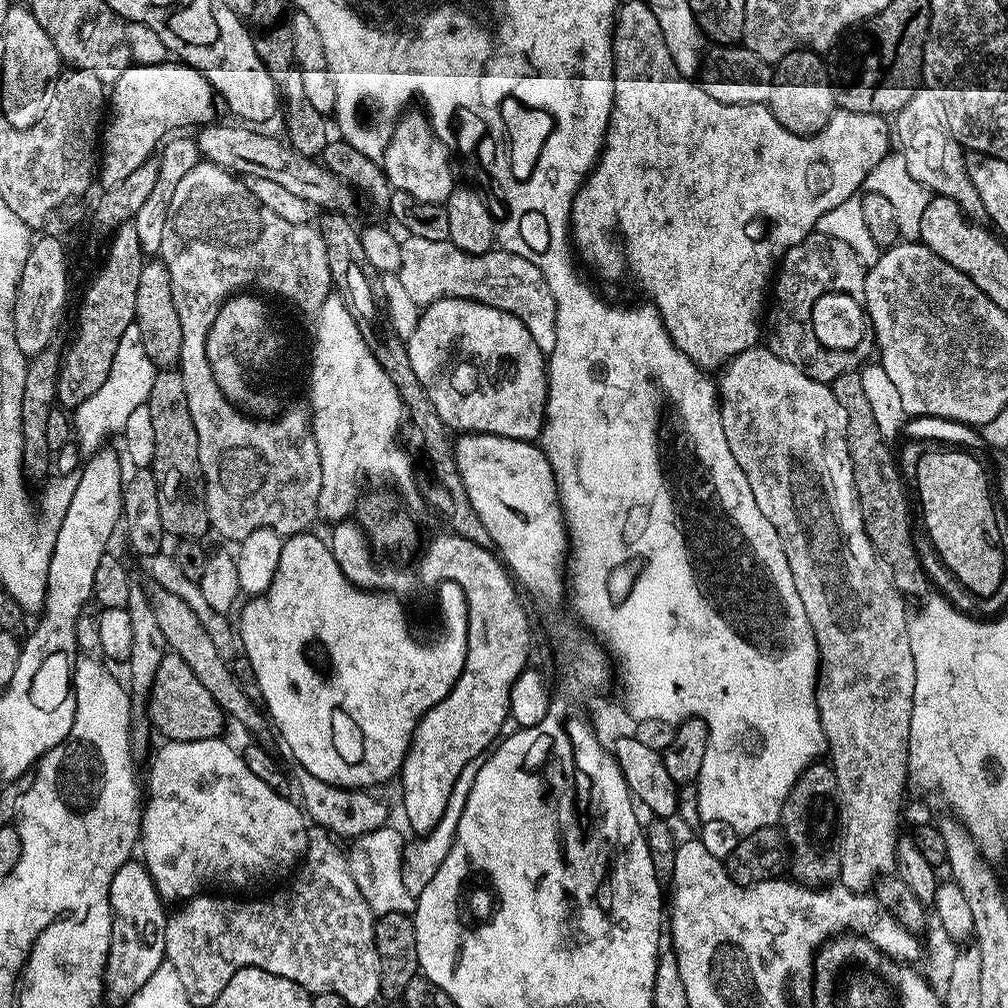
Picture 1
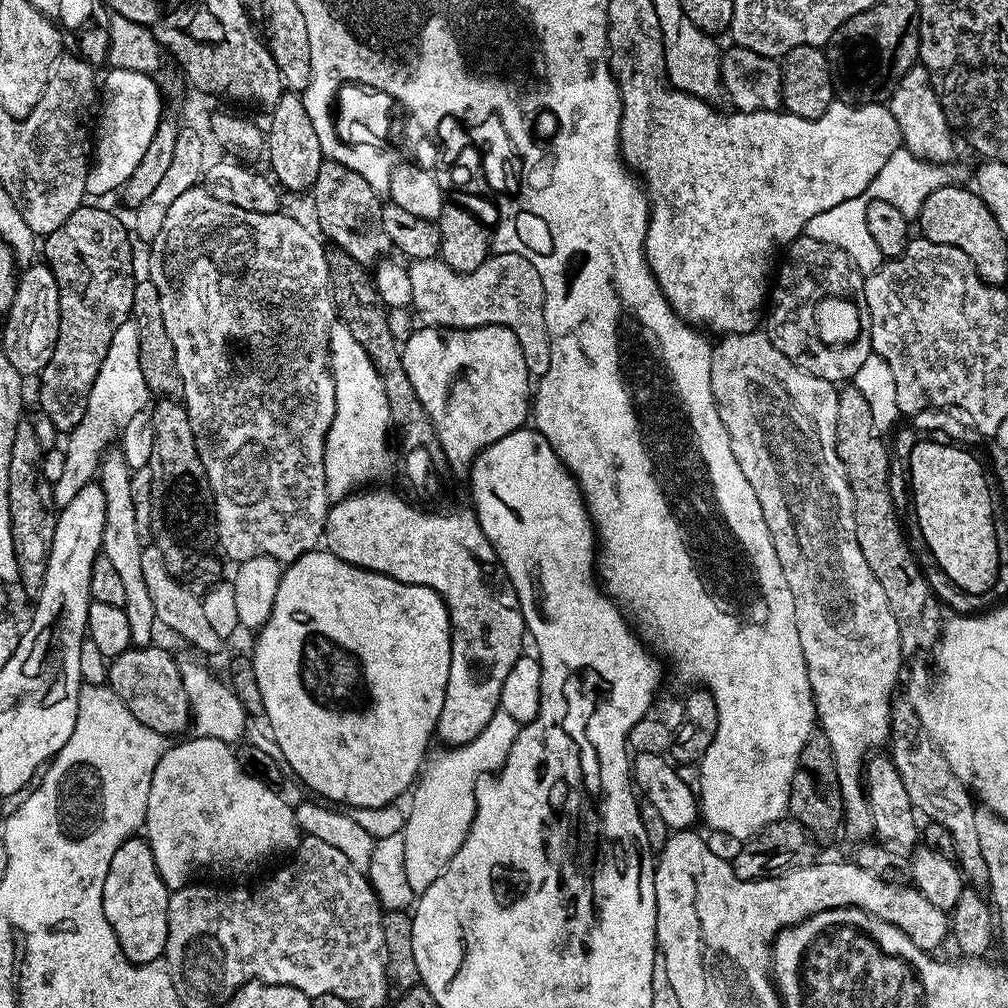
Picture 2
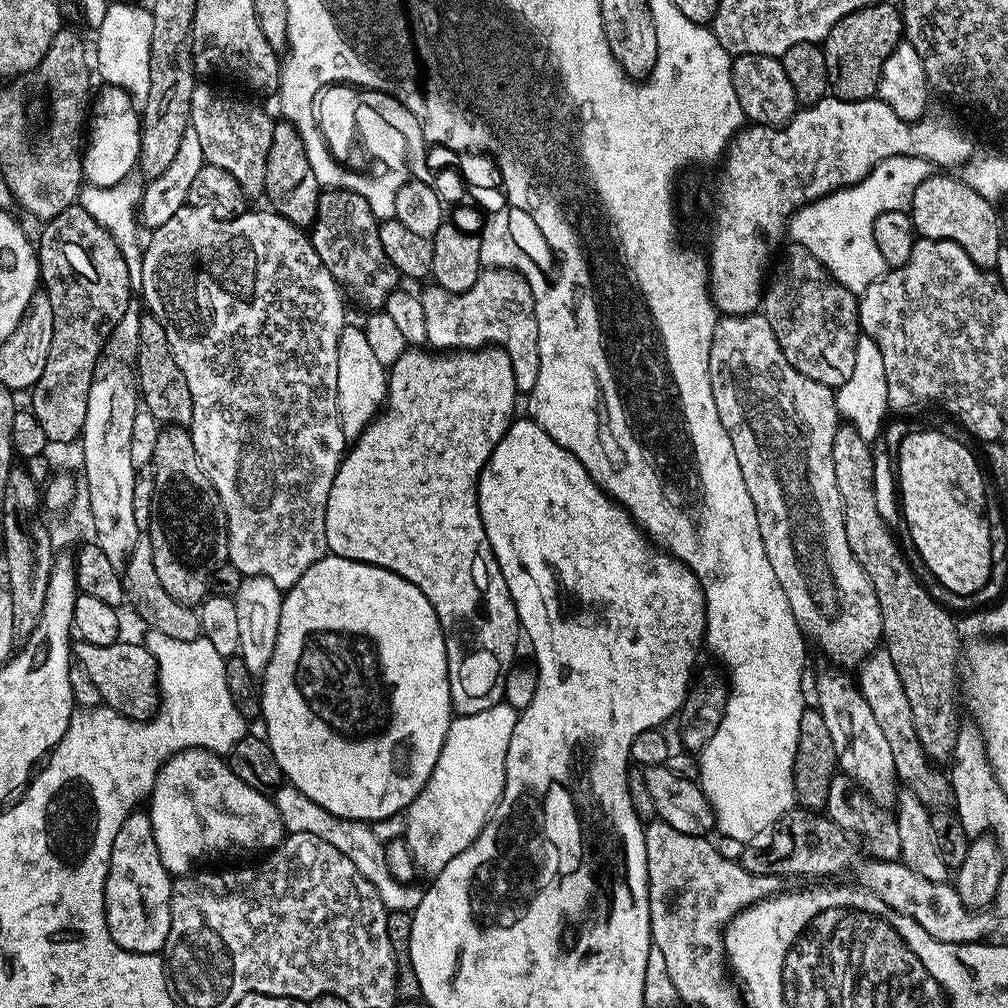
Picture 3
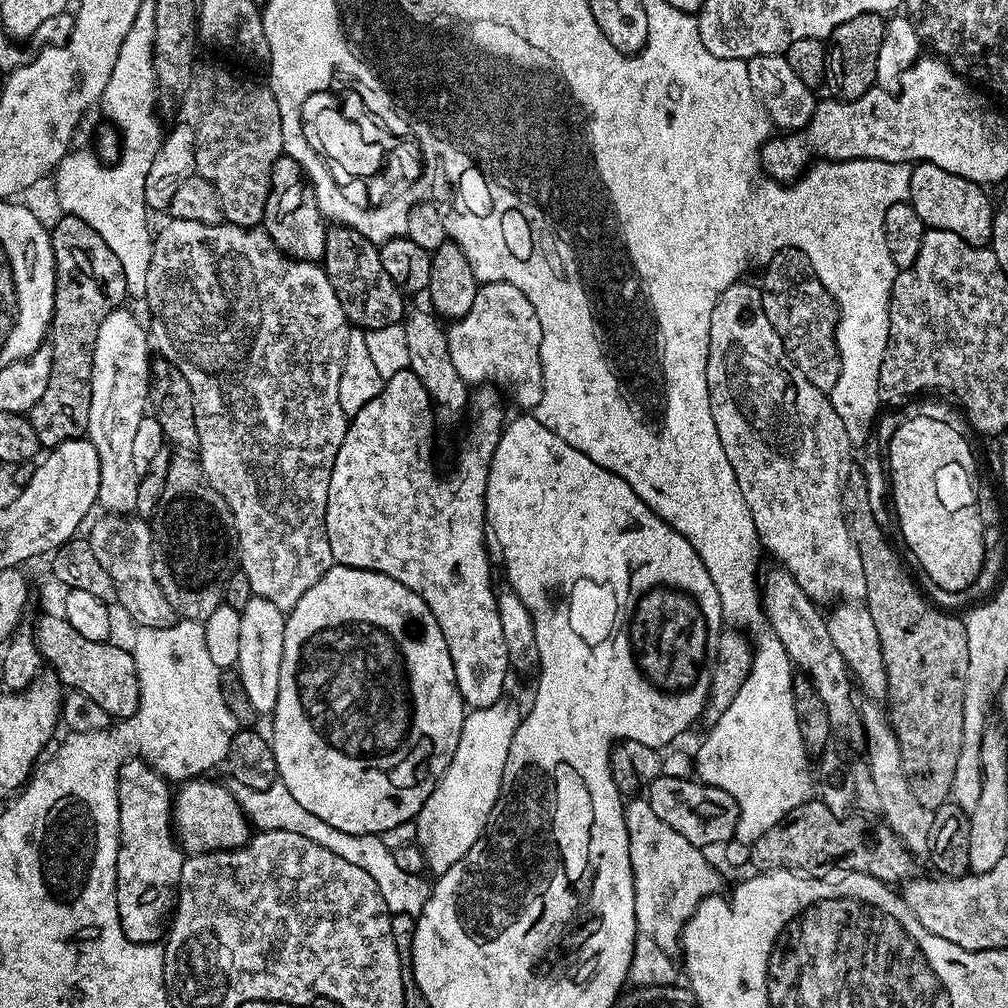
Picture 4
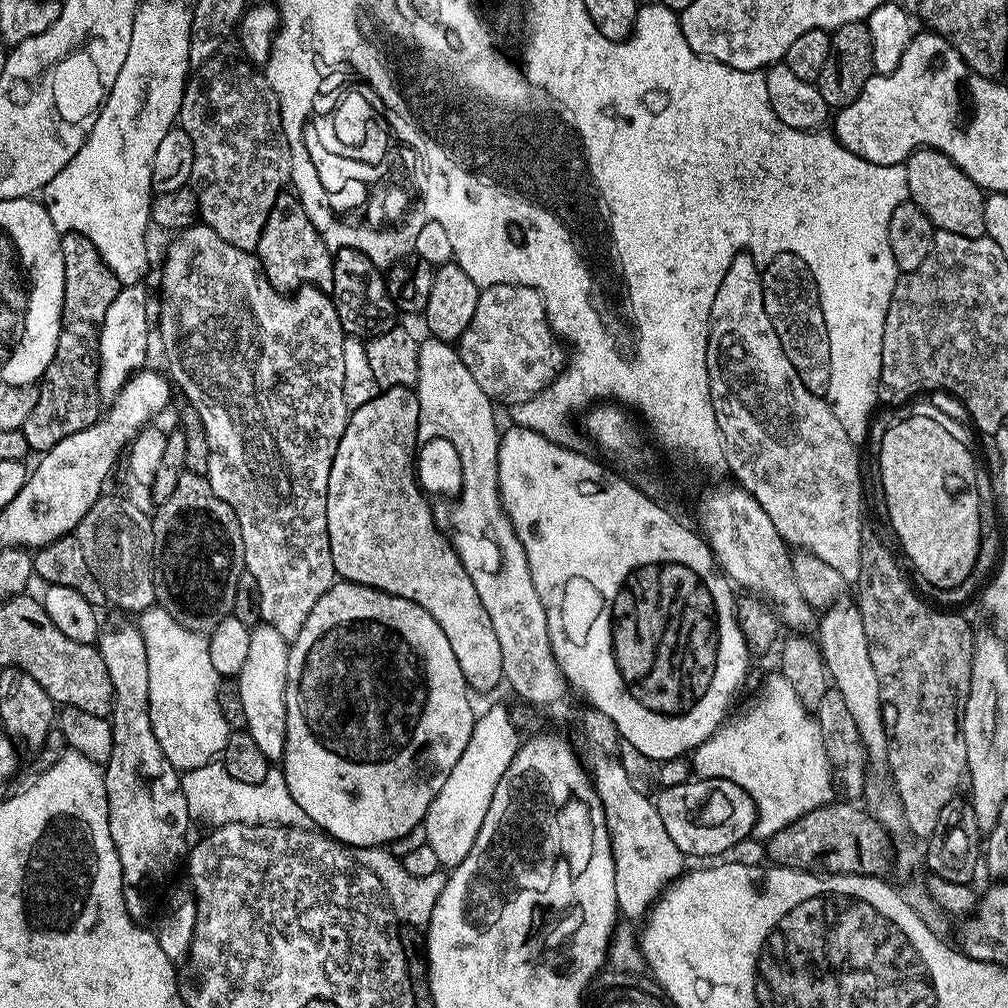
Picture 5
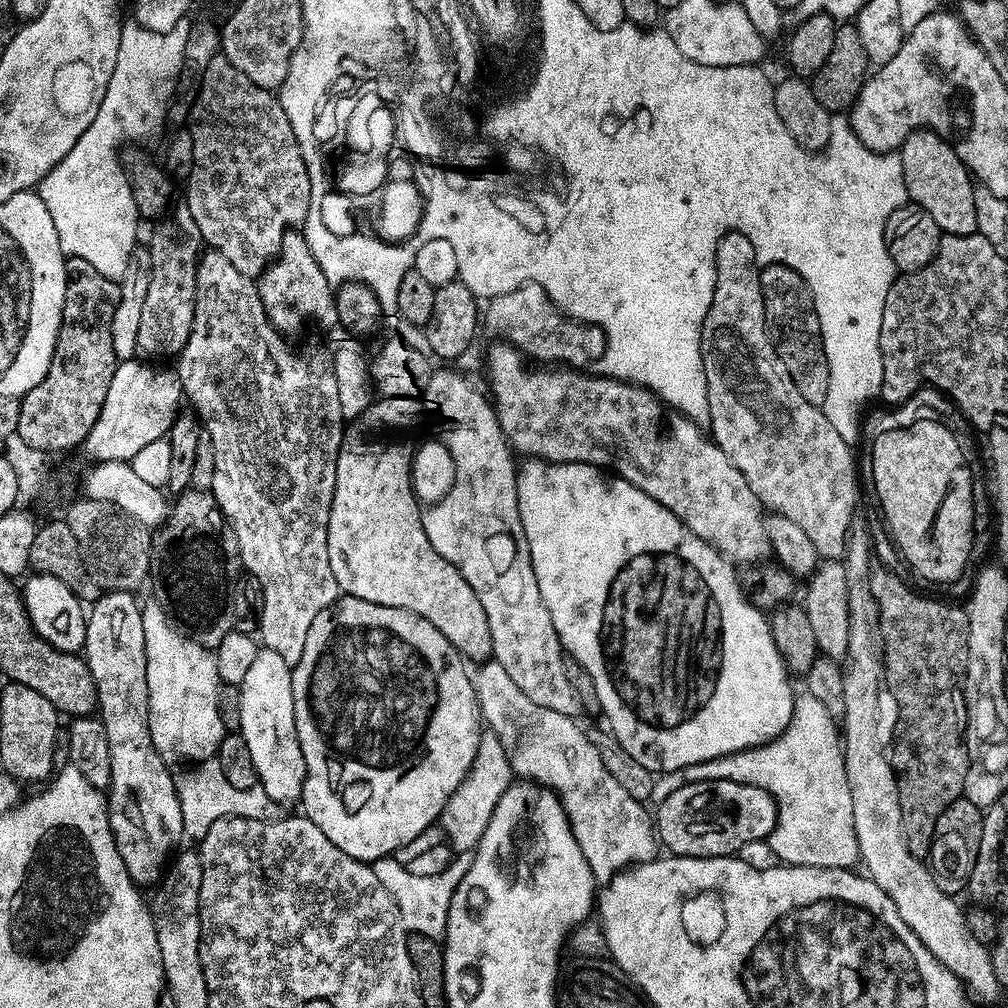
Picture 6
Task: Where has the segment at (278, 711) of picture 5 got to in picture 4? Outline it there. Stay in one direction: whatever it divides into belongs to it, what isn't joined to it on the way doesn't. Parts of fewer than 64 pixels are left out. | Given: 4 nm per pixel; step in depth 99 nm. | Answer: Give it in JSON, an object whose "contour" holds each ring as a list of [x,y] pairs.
{"contour":[[[253,595],[246,602],[246,606],[240,609],[240,627],[238,637],[238,662],[236,668],[242,678],[242,686],[246,686],[246,695],[250,698],[250,706],[258,714],[271,714],[278,698],[278,674],[282,670],[282,642],[284,641],[285,613],[274,602],[266,598]]]}

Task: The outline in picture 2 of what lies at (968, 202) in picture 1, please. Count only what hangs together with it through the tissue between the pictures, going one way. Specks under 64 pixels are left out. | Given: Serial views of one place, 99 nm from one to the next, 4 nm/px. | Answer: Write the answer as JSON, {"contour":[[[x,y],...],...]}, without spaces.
{"contour":[[[923,66],[912,67],[897,82],[887,97],[886,107],[894,114],[903,147],[907,148],[910,154],[931,164],[949,163],[957,155],[956,144],[952,141],[953,129],[948,123],[944,107],[940,105],[940,99],[932,88],[930,74]]]}

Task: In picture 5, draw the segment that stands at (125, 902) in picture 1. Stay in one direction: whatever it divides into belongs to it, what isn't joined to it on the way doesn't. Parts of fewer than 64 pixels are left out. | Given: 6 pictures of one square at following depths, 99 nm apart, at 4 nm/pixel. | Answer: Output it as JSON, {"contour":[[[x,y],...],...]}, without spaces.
{"contour":[[[115,614],[116,616],[112,616],[107,621],[106,619],[103,621],[102,627],[100,629],[100,634],[98,637],[98,647],[100,649],[100,653],[102,654],[102,662],[106,664],[106,674],[110,674],[110,686],[112,687],[112,714],[110,717],[112,730],[113,730],[113,749],[110,750],[110,756],[107,763],[103,765],[104,769],[104,781],[106,782],[106,798],[108,799],[108,817],[110,818],[110,838],[114,838],[114,850],[118,850],[118,858],[122,862],[122,886],[124,887],[124,901],[126,902],[126,910],[133,918],[141,918],[140,916],[144,916],[148,911],[152,908],[152,903],[156,900],[156,888],[160,888],[164,883],[168,880],[168,875],[171,874],[172,871],[175,870],[176,867],[181,867],[182,861],[186,856],[186,849],[189,847],[190,839],[188,840],[188,824],[190,825],[190,817],[188,815],[188,807],[186,806],[186,794],[182,794],[182,786],[180,785],[180,777],[181,773],[174,767],[172,763],[166,758],[166,754],[162,750],[162,746],[158,742],[158,738],[154,734],[154,726],[150,722],[150,670],[148,669],[148,644],[142,638],[142,634],[140,633],[139,627],[135,623],[132,624],[127,615],[124,614]]]}

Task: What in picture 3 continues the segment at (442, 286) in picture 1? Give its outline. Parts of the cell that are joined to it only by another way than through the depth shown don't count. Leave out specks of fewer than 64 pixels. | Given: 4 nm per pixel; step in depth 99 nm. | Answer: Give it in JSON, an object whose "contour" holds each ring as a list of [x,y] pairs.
{"contour":[[[488,268],[487,270],[481,271],[478,282],[474,282],[474,286],[470,286],[470,290],[466,290],[465,292],[447,292],[441,288],[429,286],[425,292],[421,291],[419,293],[419,297],[422,302],[422,314],[426,314],[426,336],[428,338],[428,344],[431,345],[431,347],[436,347],[433,349],[475,350],[489,346],[499,346],[507,352],[508,357],[510,358],[512,369],[514,370],[514,382],[516,383],[517,389],[524,394],[530,394],[534,390],[534,386],[538,382],[538,370],[540,369],[540,355],[538,354],[538,322],[536,321],[532,291],[530,290],[530,286],[521,276],[516,272],[513,272],[511,268]]]}

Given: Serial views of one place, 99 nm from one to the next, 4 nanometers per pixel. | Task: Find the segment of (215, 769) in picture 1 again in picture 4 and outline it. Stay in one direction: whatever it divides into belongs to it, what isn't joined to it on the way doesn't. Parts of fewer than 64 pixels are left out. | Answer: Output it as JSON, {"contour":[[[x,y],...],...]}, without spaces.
{"contour":[[[196,778],[189,784],[184,784],[175,793],[172,802],[172,823],[174,825],[174,835],[183,851],[188,854],[199,854],[201,852],[231,852],[233,848],[242,848],[250,839],[250,821],[244,815],[231,791],[227,787],[208,780],[212,778]]]}

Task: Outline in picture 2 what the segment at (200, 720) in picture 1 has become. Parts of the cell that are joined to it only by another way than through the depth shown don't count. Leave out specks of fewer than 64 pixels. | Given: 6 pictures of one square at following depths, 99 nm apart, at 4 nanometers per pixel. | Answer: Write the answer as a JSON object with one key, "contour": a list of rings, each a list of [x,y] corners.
{"contour":[[[133,646],[127,652],[111,657],[107,665],[107,687],[122,698],[122,702],[138,718],[142,726],[162,734],[166,738],[172,738],[175,732],[189,727],[192,719],[190,702],[184,674],[181,665],[164,648],[157,646]]]}

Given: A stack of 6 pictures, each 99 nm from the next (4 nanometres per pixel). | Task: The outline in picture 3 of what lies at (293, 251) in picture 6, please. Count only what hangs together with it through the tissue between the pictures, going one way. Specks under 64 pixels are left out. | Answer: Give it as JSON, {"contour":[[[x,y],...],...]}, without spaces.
{"contour":[[[287,122],[273,123],[263,190],[263,195],[268,196],[269,202],[272,203],[269,204],[271,211],[277,212],[283,220],[289,220],[296,227],[307,229],[316,220],[316,207],[321,191],[298,130]]]}

